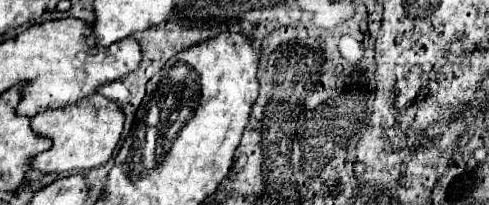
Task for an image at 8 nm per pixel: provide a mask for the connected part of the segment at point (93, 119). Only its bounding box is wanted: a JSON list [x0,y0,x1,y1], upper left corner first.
[29,93,125,173]

